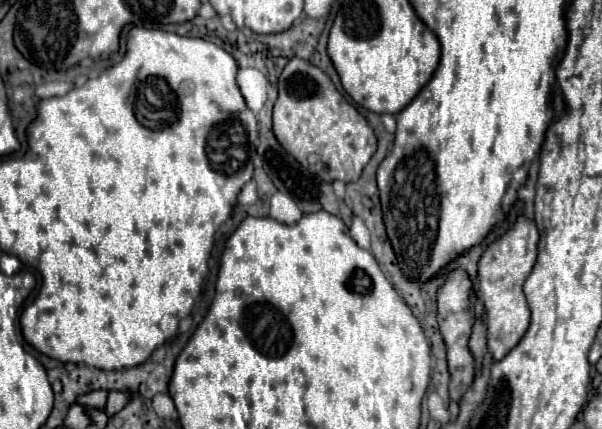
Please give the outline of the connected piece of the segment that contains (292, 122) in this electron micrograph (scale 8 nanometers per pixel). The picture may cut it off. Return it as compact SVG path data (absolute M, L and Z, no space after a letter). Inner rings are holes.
M293 57L279 75L273 133L301 167L325 181L357 181L377 149L377 139L367 119L357 113L319 67L299 57Z

